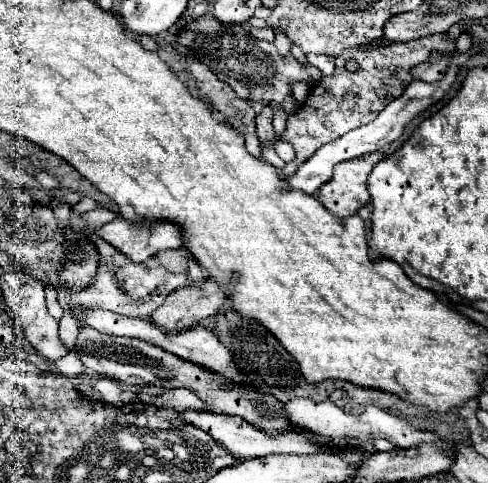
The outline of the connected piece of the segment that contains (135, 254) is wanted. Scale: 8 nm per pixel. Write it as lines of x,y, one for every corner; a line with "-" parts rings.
118,218
96,228
94,232
118,252
126,254
126,258
134,264
146,262
160,250
182,246
182,230
170,222
154,222
146,228

